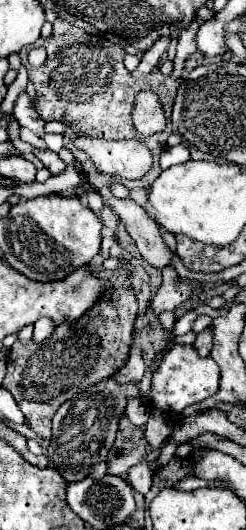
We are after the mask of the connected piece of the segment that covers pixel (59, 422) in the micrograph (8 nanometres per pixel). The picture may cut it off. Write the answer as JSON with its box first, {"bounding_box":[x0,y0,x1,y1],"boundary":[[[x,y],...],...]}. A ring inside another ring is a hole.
{"bounding_box":[48,374,140,484],"boundary":[[[112,374],[106,380],[90,386],[86,392],[80,392],[72,400],[66,400],[58,408],[52,418],[54,434],[50,440],[48,458],[52,468],[56,468],[68,484],[88,478],[92,466],[106,460],[118,432],[118,420],[126,414],[126,404],[130,398],[140,398],[140,382],[120,384],[116,374]]]}

